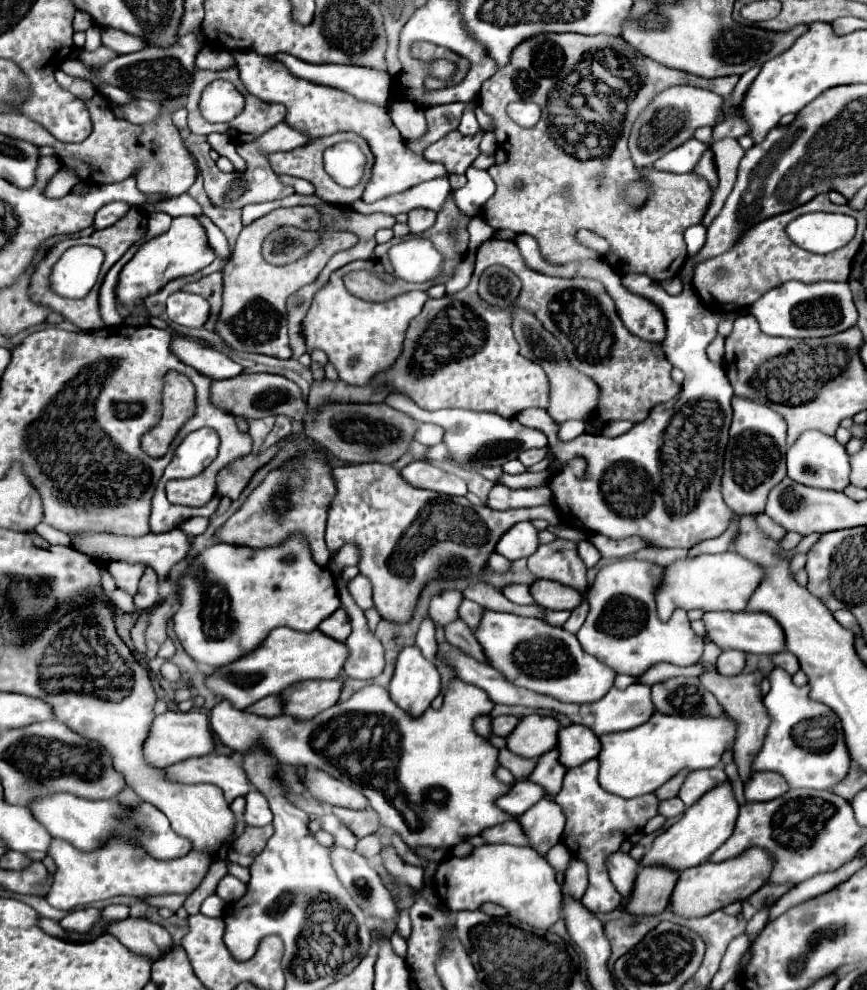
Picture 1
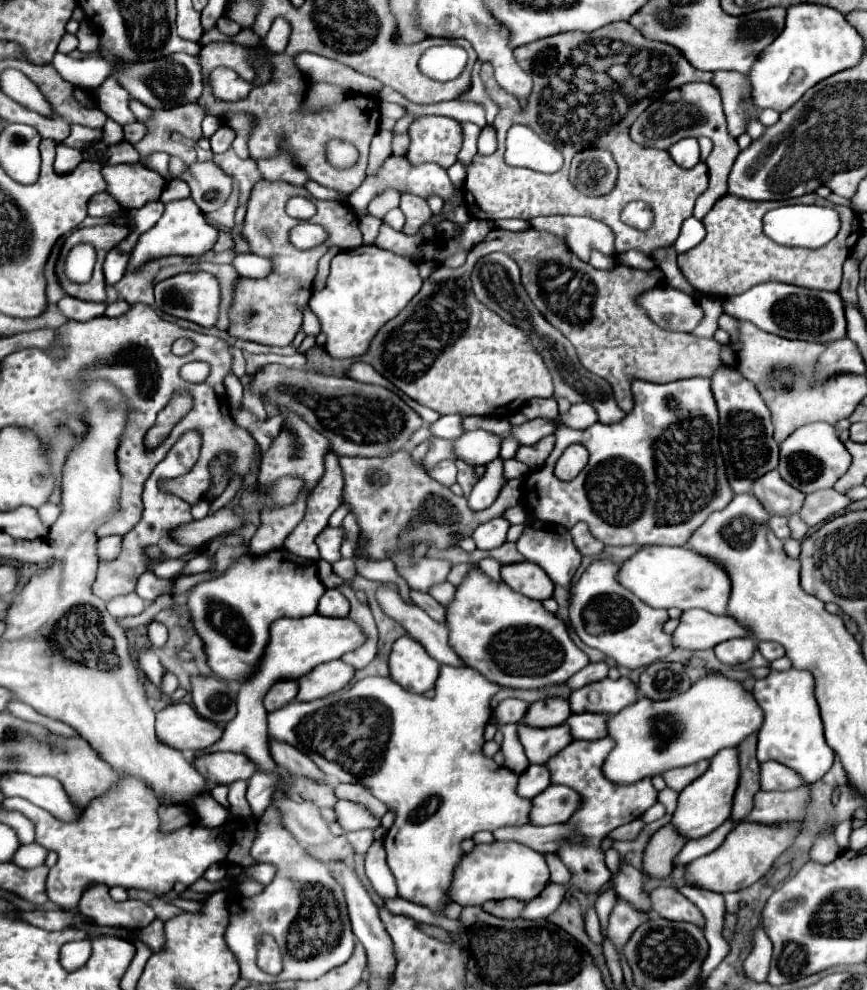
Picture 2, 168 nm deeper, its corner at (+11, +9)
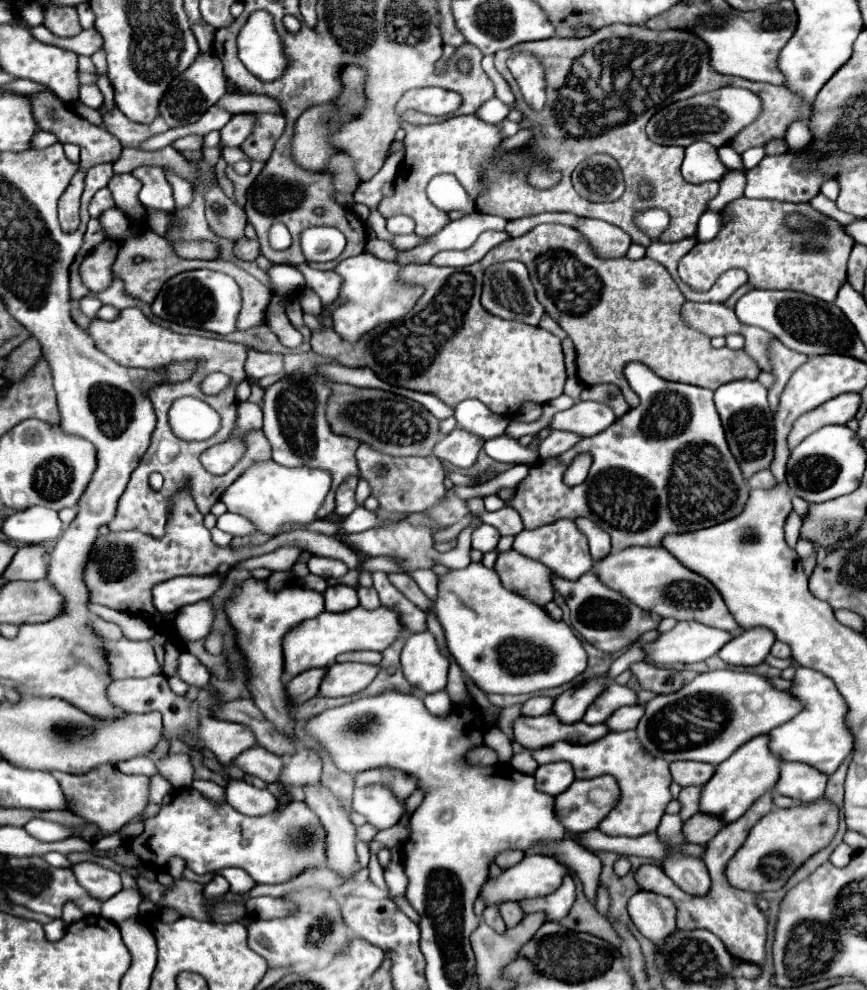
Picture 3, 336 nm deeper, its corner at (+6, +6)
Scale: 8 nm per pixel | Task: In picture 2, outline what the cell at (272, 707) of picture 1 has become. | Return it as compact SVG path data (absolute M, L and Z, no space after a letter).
M295 679L275 683L275 685L271 687L271 691L267 693L267 697L265 697L265 709L267 709L269 713L281 709L283 705L291 703L291 701L297 697L297 691L299 691L299 683L297 683Z

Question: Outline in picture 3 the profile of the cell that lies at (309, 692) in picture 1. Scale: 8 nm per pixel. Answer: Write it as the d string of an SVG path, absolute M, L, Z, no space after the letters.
M336 662L326 670L318 694L328 698L356 694L364 690L374 680L376 674L378 674L378 666L356 664L356 662L342 662L342 664Z

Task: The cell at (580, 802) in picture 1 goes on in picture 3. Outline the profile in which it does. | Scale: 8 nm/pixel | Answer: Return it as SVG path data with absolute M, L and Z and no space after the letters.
M610 732L608 736L594 740L590 744L570 744L570 742L556 742L552 746L532 750L532 756L538 764L546 762L568 762L574 768L576 780L598 778L610 774L616 778L620 786L620 800L610 810L610 814L600 822L600 830L610 836L642 836L644 832L652 832L658 828L660 818L664 814L666 804L672 800L668 790L672 776L668 770L668 762L662 758L650 756L640 742L636 740L636 732Z

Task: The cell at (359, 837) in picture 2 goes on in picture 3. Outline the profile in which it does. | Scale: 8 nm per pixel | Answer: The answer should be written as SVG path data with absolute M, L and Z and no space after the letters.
M402 818L396 826L388 828L388 830L382 830L374 836L372 842L382 842L386 848L394 848L398 842L406 840L408 838L408 830L410 830L410 824L408 824L408 818Z

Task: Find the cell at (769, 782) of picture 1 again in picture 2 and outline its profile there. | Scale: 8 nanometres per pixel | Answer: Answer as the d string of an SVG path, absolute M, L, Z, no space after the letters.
M767 761L761 765L761 789L763 791L791 791L803 785L805 781L793 769L777 761Z

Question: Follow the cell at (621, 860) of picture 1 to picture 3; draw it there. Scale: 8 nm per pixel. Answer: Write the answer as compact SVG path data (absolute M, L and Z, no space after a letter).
M638 890L628 902L628 914L636 928L656 946L676 930L676 908L660 894Z

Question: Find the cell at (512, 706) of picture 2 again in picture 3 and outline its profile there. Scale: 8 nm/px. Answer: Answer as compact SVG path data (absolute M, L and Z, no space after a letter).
M534 696L534 698L530 698L528 702L522 704L520 714L524 714L524 716L542 716L542 714L546 714L546 712L552 710L552 704L554 704L552 698Z

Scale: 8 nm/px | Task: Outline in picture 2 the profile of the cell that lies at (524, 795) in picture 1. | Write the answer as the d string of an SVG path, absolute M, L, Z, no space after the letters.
M529 765L519 777L519 795L533 799L551 785L551 771L547 765Z

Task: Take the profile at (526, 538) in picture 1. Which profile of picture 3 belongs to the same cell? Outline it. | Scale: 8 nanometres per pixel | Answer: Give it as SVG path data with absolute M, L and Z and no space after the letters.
M482 524L472 532L472 548L480 550L480 552L496 550L498 540L500 540L500 532L488 524Z

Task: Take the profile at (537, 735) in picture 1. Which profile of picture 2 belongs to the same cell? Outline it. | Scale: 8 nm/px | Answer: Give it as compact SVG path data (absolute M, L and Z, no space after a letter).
M547 697L543 701L535 701L525 719L531 727L555 727L565 723L571 717L569 701L563 697Z

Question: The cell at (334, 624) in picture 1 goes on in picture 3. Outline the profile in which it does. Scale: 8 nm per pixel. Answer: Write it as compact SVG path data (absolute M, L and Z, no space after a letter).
M328 586L324 592L324 600L326 600L326 610L328 612L346 612L358 606L358 596L356 590L350 586Z

